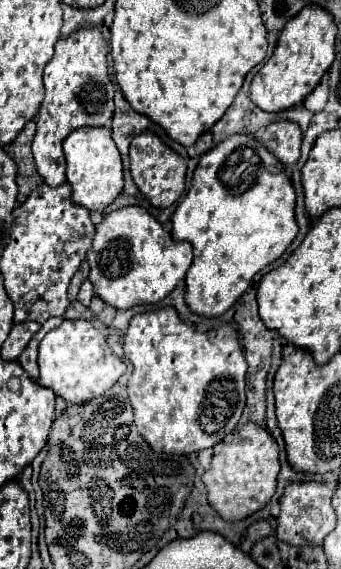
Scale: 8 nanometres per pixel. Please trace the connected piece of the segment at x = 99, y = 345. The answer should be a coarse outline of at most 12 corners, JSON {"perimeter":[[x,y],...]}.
{"perimeter":[[64,320],[40,342],[38,384],[66,404],[126,372],[102,330]]}

